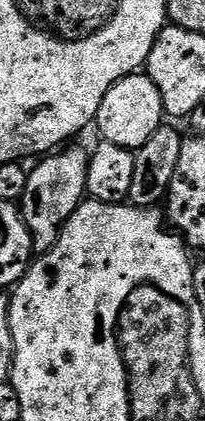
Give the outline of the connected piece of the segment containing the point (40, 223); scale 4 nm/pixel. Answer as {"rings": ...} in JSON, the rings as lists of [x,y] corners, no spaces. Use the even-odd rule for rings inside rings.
{"rings":[[[67,146],[62,150],[56,151],[54,154],[44,155],[36,163],[40,164],[35,169],[32,167],[27,174],[27,185],[25,186],[25,194],[21,201],[21,211],[25,226],[31,235],[31,247],[39,254],[53,250],[53,246],[57,242],[65,222],[69,222],[69,218],[79,209],[79,205],[83,203],[87,196],[87,161],[89,159],[89,152],[86,147],[84,149],[71,147],[75,146]]]}

